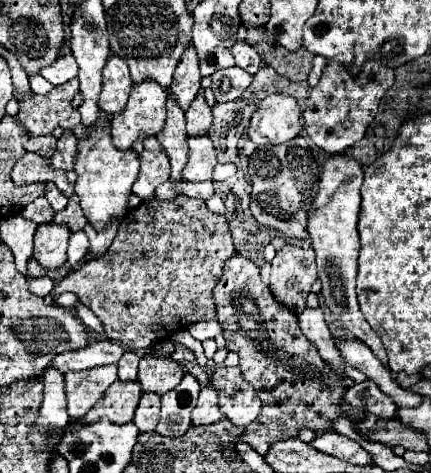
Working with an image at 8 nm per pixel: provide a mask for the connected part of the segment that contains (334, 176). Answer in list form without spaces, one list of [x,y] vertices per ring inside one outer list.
[[[332,154],[324,162],[324,170],[320,176],[320,188],[316,198],[308,210],[308,232],[312,238],[312,248],[316,252],[318,280],[322,282],[322,296],[332,314],[340,314],[342,326],[348,328],[358,340],[368,344],[368,348],[380,358],[380,362],[388,364],[386,350],[380,338],[364,320],[358,300],[356,300],[356,272],[358,272],[358,210],[360,210],[360,186],[364,174],[360,162],[348,158],[346,154]]]

